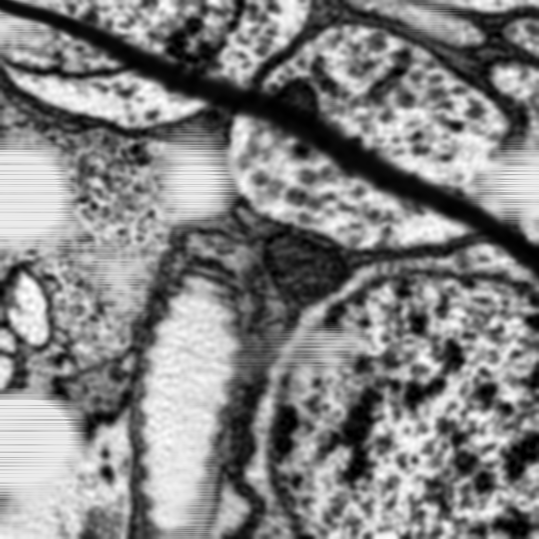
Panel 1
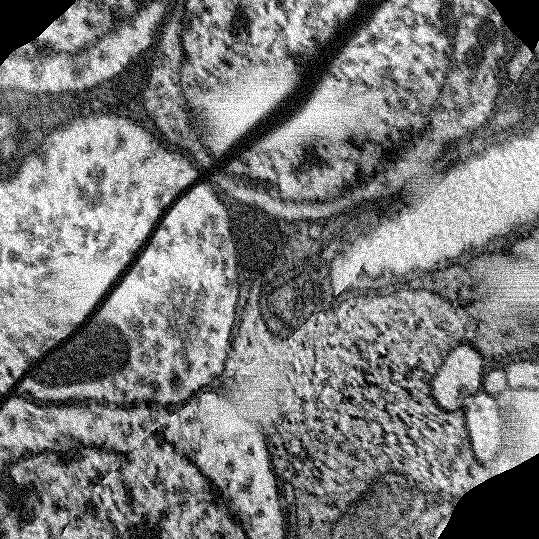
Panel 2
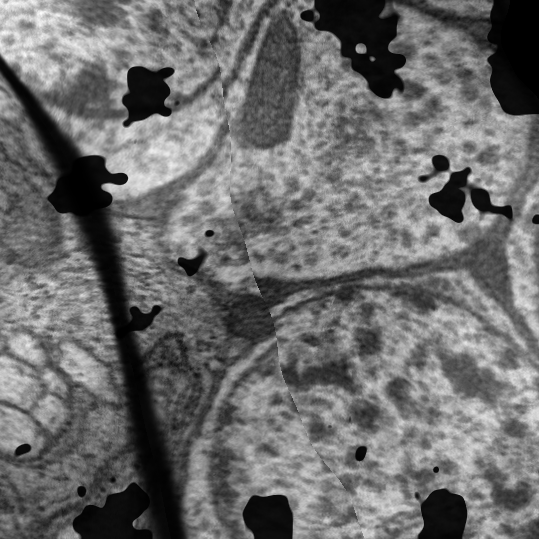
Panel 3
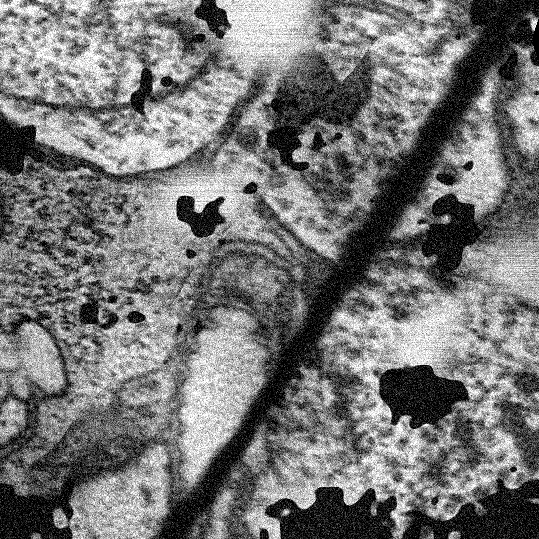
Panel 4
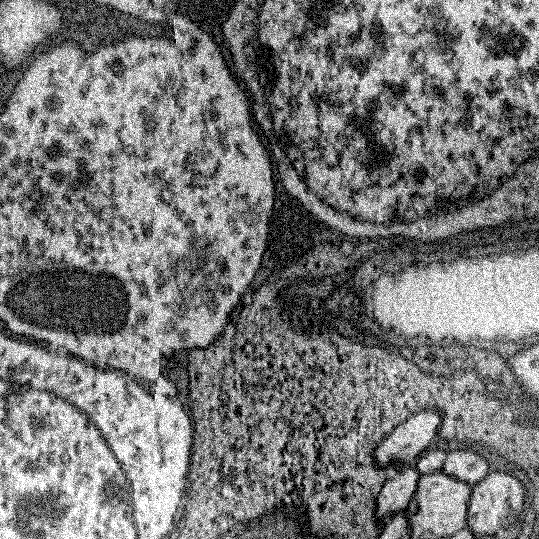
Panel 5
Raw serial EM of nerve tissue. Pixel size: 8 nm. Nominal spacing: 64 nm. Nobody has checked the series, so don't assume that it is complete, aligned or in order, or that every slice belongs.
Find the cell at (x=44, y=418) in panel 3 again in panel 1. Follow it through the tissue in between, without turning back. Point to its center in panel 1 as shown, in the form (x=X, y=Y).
(x=2, y=372)

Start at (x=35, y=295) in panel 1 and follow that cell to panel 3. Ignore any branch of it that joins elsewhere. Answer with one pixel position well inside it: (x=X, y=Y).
(x=86, y=372)

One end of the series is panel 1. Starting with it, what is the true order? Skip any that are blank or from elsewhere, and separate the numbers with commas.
1, 4, 2, 5, 3

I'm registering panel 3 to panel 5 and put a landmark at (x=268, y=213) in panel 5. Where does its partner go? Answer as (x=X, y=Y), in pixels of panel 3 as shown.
(x=280, y=274)

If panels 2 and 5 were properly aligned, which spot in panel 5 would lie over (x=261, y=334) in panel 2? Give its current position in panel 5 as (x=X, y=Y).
(x=263, y=319)

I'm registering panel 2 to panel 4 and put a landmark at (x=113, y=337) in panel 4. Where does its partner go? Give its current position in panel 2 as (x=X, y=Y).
(x=381, y=342)

